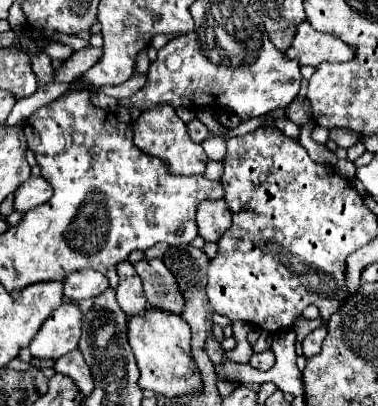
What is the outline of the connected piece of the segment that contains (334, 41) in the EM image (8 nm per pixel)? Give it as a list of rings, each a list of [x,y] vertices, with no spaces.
[[[303,21],[297,27],[297,35],[287,51],[283,51],[287,59],[297,59],[301,65],[317,67],[323,61],[337,63],[353,59],[353,49],[345,45],[339,37],[315,31],[309,21]]]

